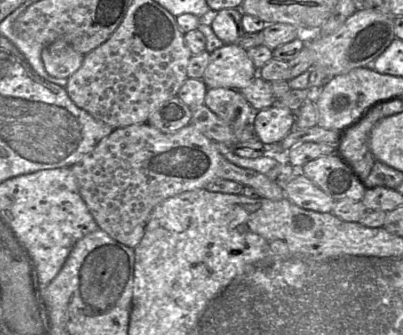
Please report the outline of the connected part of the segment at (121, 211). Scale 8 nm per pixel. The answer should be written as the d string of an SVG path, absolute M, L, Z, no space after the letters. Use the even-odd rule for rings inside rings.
M145 122L145 123L133 124L126 127L114 129L108 136L103 138L91 152L86 154L79 163L73 165L72 167L60 167L60 168L71 168L73 174L77 179L80 195L85 201L86 205L88 206L89 211L94 217L99 228L105 231L110 237L117 240L118 242L132 249L135 249L143 238L143 235L145 233L145 227L147 225L147 221L149 219L152 210L160 202L168 198L174 197L176 195L179 195L183 192L203 189L209 182L213 180L227 179L227 180L240 182L243 186L250 186L254 188L259 193L261 198L266 198L273 201L279 201L282 200L283 198L286 198L283 188L281 188L276 183L274 183L266 174L260 173L252 169L243 168L231 163L229 160L226 159L224 155L222 155L219 152L216 144L217 144L216 142L214 142L213 140L206 137L203 133L201 133L192 123L181 128L180 130L174 133L163 133L160 130L156 129L155 127L149 125L147 122Z

